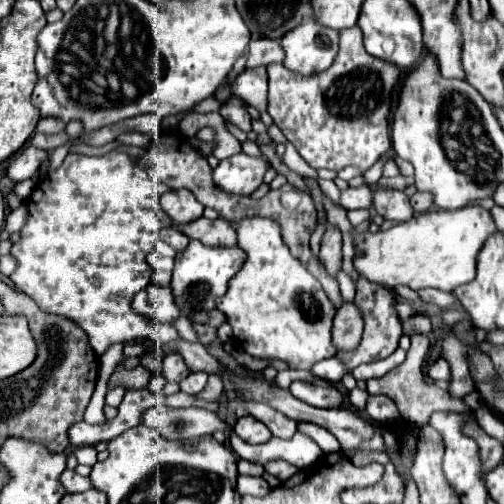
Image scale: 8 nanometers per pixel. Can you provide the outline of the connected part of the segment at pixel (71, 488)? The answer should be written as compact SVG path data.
M64 470L60 476L60 481L67 493L80 493L92 488L89 477L83 477L74 470Z

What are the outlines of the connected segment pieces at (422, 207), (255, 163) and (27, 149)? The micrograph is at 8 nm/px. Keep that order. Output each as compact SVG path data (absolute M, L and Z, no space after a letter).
M416 192L410 196L410 204L414 208L416 214L420 212L426 212L432 208L432 194L426 194L426 192Z
M244 152L222 160L214 168L214 184L226 194L250 196L260 184L268 170L268 160L264 156L252 158Z
M24 146L24 150L12 160L8 166L8 178L14 182L28 180L36 174L36 170L48 160L48 152L34 148L34 146Z

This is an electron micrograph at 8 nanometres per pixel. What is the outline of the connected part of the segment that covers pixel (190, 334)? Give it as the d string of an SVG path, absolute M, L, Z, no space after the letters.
M182 316L180 322L176 322L176 330L180 332L180 336L182 336L184 340L188 340L188 342L198 342L198 334L196 334L192 322L188 320L188 316Z

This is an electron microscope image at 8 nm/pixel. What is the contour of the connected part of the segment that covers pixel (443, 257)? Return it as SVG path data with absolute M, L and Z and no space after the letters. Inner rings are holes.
M466 206L460 210L426 212L404 224L392 226L388 232L364 232L356 238L354 268L376 284L406 284L412 290L438 288L454 292L456 286L476 278L476 260L488 236L496 234L492 214L482 206Z

